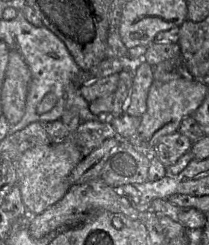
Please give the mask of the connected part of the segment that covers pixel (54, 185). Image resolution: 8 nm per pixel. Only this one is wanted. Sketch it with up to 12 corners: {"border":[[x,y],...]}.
{"border":[[72,142],[23,154],[17,185],[30,215],[65,197],[84,157]]}

